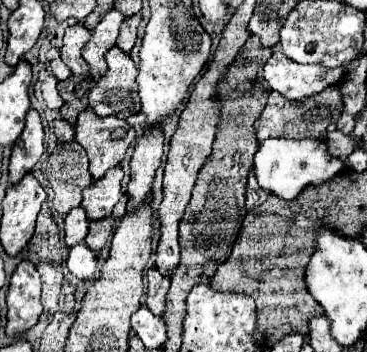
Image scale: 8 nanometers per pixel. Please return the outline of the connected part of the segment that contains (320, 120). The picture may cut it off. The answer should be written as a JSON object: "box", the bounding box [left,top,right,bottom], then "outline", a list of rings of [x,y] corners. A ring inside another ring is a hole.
{"box":[254,86,342,144],"outline":[[[330,86],[330,88],[322,90],[320,94],[316,94],[312,98],[304,98],[300,102],[290,102],[290,100],[282,98],[278,92],[270,92],[266,108],[262,110],[260,118],[254,124],[256,140],[258,140],[258,144],[268,140],[268,138],[294,138],[294,140],[316,138],[316,140],[326,140],[326,128],[330,124],[338,122],[340,114],[342,114],[342,94],[336,86]]]}

